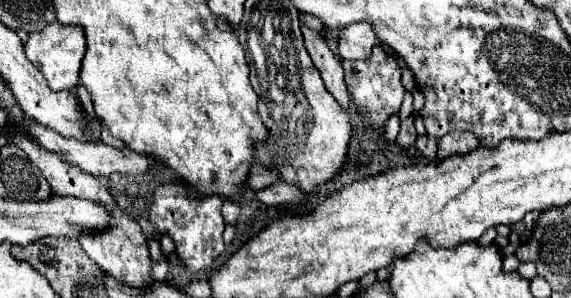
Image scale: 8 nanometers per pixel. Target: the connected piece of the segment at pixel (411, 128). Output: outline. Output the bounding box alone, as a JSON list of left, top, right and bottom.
[397,114,417,148]

